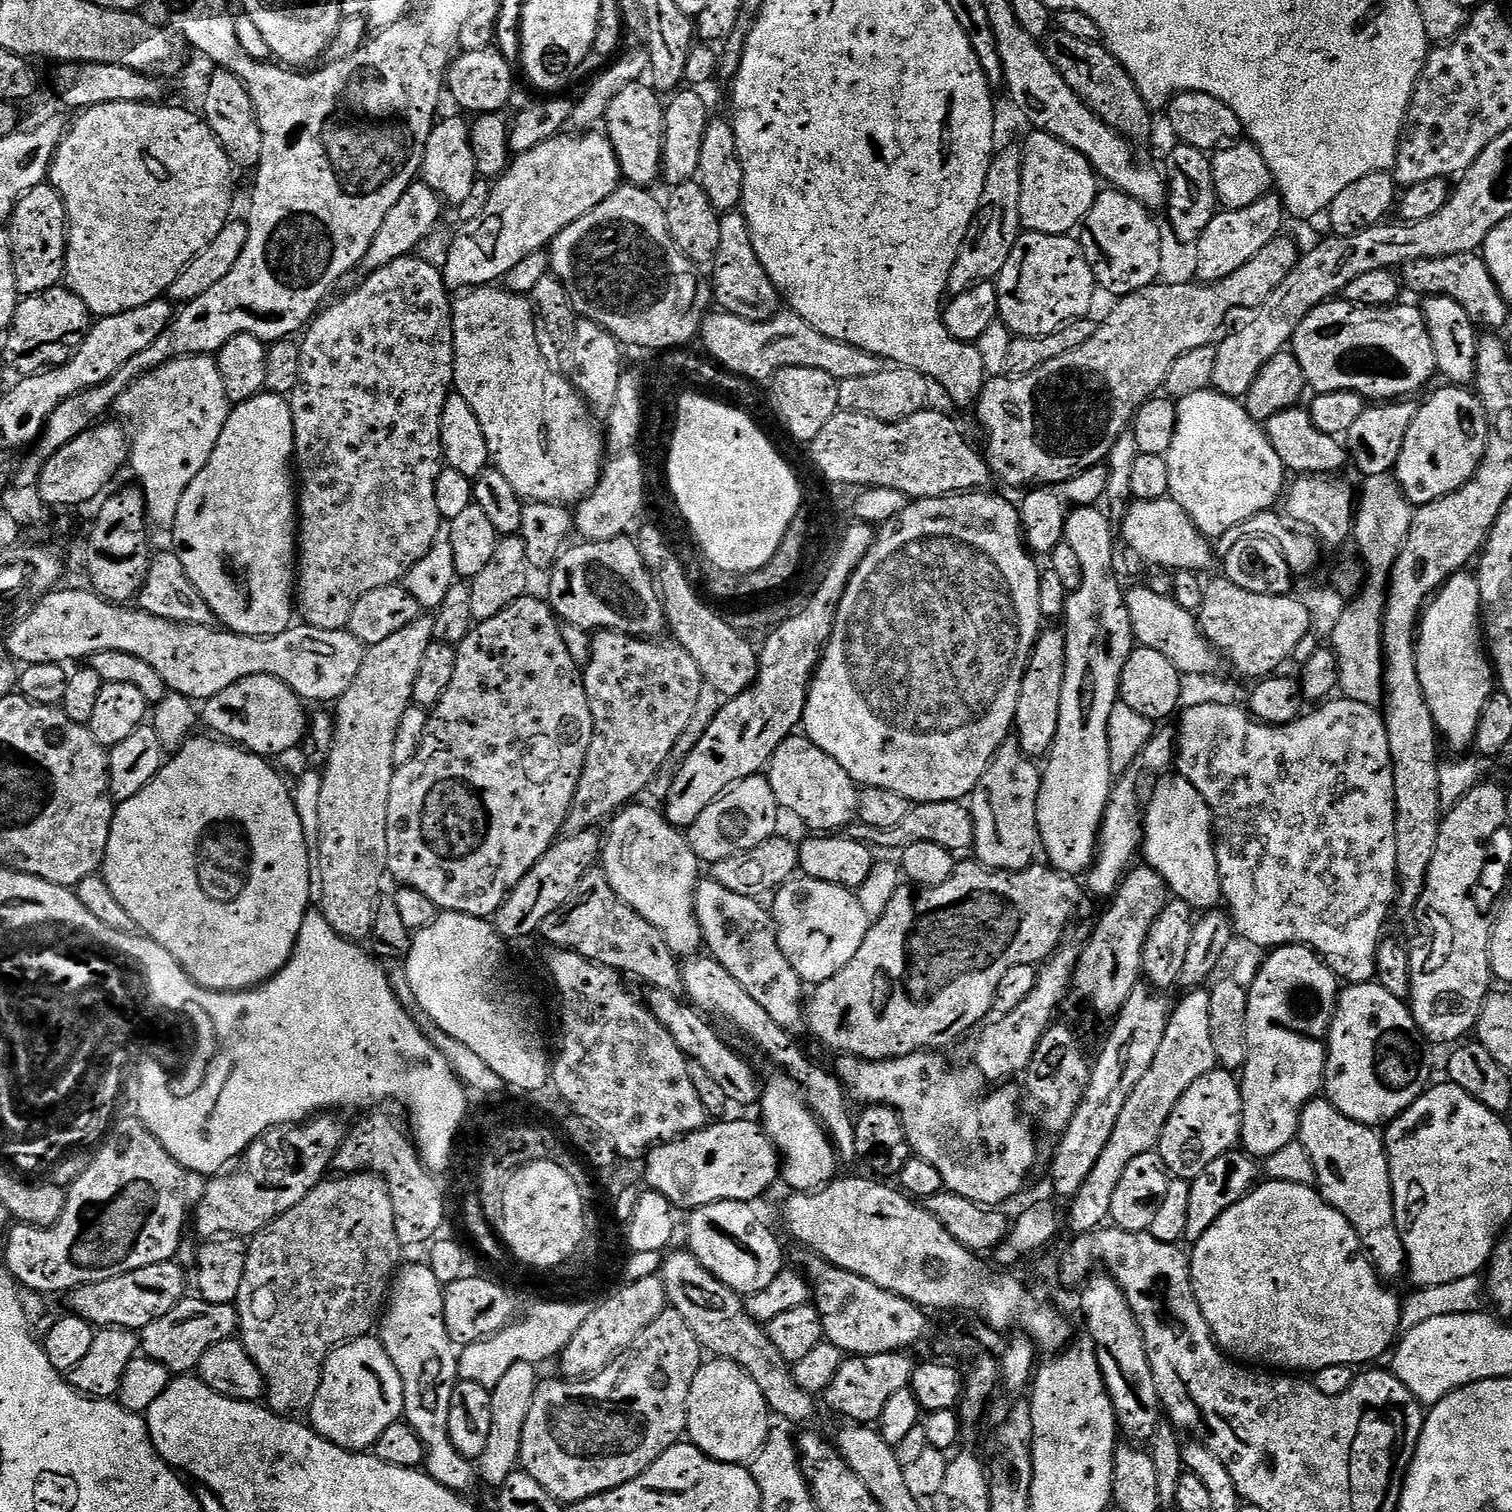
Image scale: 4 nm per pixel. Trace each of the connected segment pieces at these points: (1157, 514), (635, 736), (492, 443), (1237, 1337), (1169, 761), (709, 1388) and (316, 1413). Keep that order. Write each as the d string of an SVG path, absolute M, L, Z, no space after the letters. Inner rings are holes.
M1171 498L1163 500L1136 500L1128 506L1128 513L1122 523L1123 543L1133 548L1137 556L1144 559L1145 565L1157 564L1160 568L1203 573L1203 568L1212 564L1214 548L1207 536L1196 528L1186 510Z
M607 630L593 635L590 662L582 665L586 702L590 702L592 715L592 737L590 750L586 750L584 773L570 806L566 825L569 833L595 829L600 826L596 824L603 825L617 810L633 803L639 797L636 795L659 774L668 756L673 755L676 743L690 725L704 684L702 670L698 670L698 662L694 662L675 639L664 639L628 636L625 632Z
M500 286L469 288L461 291L452 302L452 329L454 330L454 378L452 379L454 392L455 395L466 398L470 410L474 410L478 423L482 425L482 434L486 434L486 446L488 447L491 467L497 468L510 481L510 486L514 486L516 493L525 501L537 500L538 502L550 502L551 504L563 504L565 506L579 504L585 496L596 489L596 484L600 481L602 469L605 467L603 464L604 456L606 457L606 440L601 429L600 432L596 429L598 427L597 421L588 405L581 398L580 393L577 392L576 385L567 375L553 370L548 361L544 359L542 340L538 335L538 317L531 299L527 295L507 291Z
M1271 1179L1265 1183L1253 1187L1247 1196L1243 1196L1237 1204L1227 1208L1222 1218L1218 1218L1218 1222L1214 1222L1214 1226L1210 1226L1210 1230L1206 1230L1206 1234L1202 1234L1202 1238L1195 1241L1190 1248L1194 1294L1198 1298L1198 1306L1210 1326L1217 1345L1229 1357L1245 1365L1263 1366L1268 1370L1283 1370L1288 1374L1314 1374L1318 1370L1324 1370L1326 1366L1346 1366L1347 1368L1357 1366L1356 1364L1368 1366L1371 1365L1368 1364L1371 1360L1376 1360L1379 1356L1387 1357L1402 1332L1400 1325L1402 1300L1400 1296L1396 1297L1386 1285L1380 1284L1384 1283L1382 1277L1373 1267L1372 1261L1368 1259L1368 1253L1360 1245L1354 1226L1350 1226L1350 1222L1346 1222L1344 1215L1334 1210L1334 1206L1324 1201L1315 1187Z
M1164 728L1155 731L1150 741L1147 742L1141 754L1137 756L1129 769L1121 775L1113 785L1111 798L1108 800L1106 814L1103 818L1103 826L1100 829L1098 841L1097 859L1089 869L1086 878L1087 891L1092 895L1110 898L1115 895L1119 883L1127 873L1134 854L1139 853L1143 845L1144 825L1142 796L1138 794L1140 778L1158 776L1171 769L1175 757L1175 733Z
M722 1358L701 1363L690 1386L687 1398L687 1426L689 1441L708 1457L727 1464L751 1461L768 1440L772 1431L772 1412L762 1390L737 1363Z
M372 1334L360 1336L338 1345L329 1354L322 1370L318 1394L314 1394L310 1409L310 1427L318 1435L347 1452L364 1454L375 1449L384 1431L401 1423L403 1414L402 1378L380 1339Z

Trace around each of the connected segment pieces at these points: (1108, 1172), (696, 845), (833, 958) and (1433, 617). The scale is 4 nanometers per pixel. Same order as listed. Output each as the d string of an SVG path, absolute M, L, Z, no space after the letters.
M1197 986L1183 993L1185 996L1177 1002L1176 1008L1171 1009L1166 1026L1166 1034L1162 1034L1162 1042L1158 1045L1158 1054L1154 1054L1154 1062L1150 1062L1150 1070L1142 1077L1142 1082L1134 1086L1130 1098L1126 1098L1126 1106L1122 1106L1122 1114L1118 1114L1118 1123L1114 1126L1114 1134L1110 1134L1110 1142L1106 1142L1106 1150L1098 1162L1094 1162L1094 1170L1090 1170L1090 1178L1078 1190L1078 1194L1071 1197L1073 1233L1083 1234L1094 1232L1110 1217L1110 1202L1114 1202L1114 1190L1118 1190L1118 1182L1122 1182L1122 1174L1126 1174L1126 1166L1138 1158L1138 1154L1157 1151L1162 1130L1174 1110L1178 1106L1178 1098L1202 1078L1202 1074L1217 1071L1218 1065L1214 1054L1214 1041L1210 1038L1210 991Z
M767 775L751 776L739 780L714 802L710 802L710 806L706 806L692 827L687 829L686 835L697 858L703 863L713 864L739 852L754 850L754 846L777 835L776 823L780 815L782 809L774 798L774 790L770 790Z
M793 878L780 885L771 900L770 911L773 920L776 921L778 946L782 950L782 954L786 954L786 962L790 962L790 966L794 966L794 970L805 985L815 986L826 982L830 978L834 978L834 974L838 974L838 970L842 970L842 966L850 966L850 958L854 958L854 954L858 954L858 946L862 946L870 927L870 919L853 889L834 886L830 882Z
M1471 571L1457 572L1451 576L1444 583L1444 587L1428 601L1416 634L1416 657L1418 680L1422 682L1422 694L1426 694L1426 706L1430 706L1437 733L1447 747L1449 744L1456 751L1453 753L1467 753L1476 743L1476 731L1482 718L1482 710L1494 694L1494 669L1482 639L1480 587Z

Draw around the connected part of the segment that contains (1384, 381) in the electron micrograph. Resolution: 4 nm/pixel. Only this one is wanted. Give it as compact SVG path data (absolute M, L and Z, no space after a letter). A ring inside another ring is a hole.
M1333 298L1323 304L1319 304L1314 310L1310 310L1310 314L1306 314L1306 318L1302 318L1302 326L1298 326L1298 330L1292 335L1290 345L1291 353L1296 356L1298 363L1301 364L1302 374L1307 387L1316 394L1321 392L1353 392L1364 397L1365 401L1368 402L1395 402L1415 397L1417 395L1415 392L1422 391L1431 382L1432 376L1435 377L1437 375L1434 346L1430 342L1430 334L1426 330L1423 311L1419 307L1411 308L1410 305L1404 303L1400 302L1387 308L1365 308L1358 304L1350 304L1343 298Z

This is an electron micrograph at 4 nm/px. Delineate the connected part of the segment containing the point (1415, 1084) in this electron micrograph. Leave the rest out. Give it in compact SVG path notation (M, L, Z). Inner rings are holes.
M1353 984L1341 991L1326 1043L1328 1061L1324 1063L1323 1095L1354 1122L1387 1125L1401 1116L1426 1091L1433 1079L1430 1041L1422 1034L1418 1022L1414 1022L1411 1007L1394 998L1394 994L1389 994L1381 984Z

